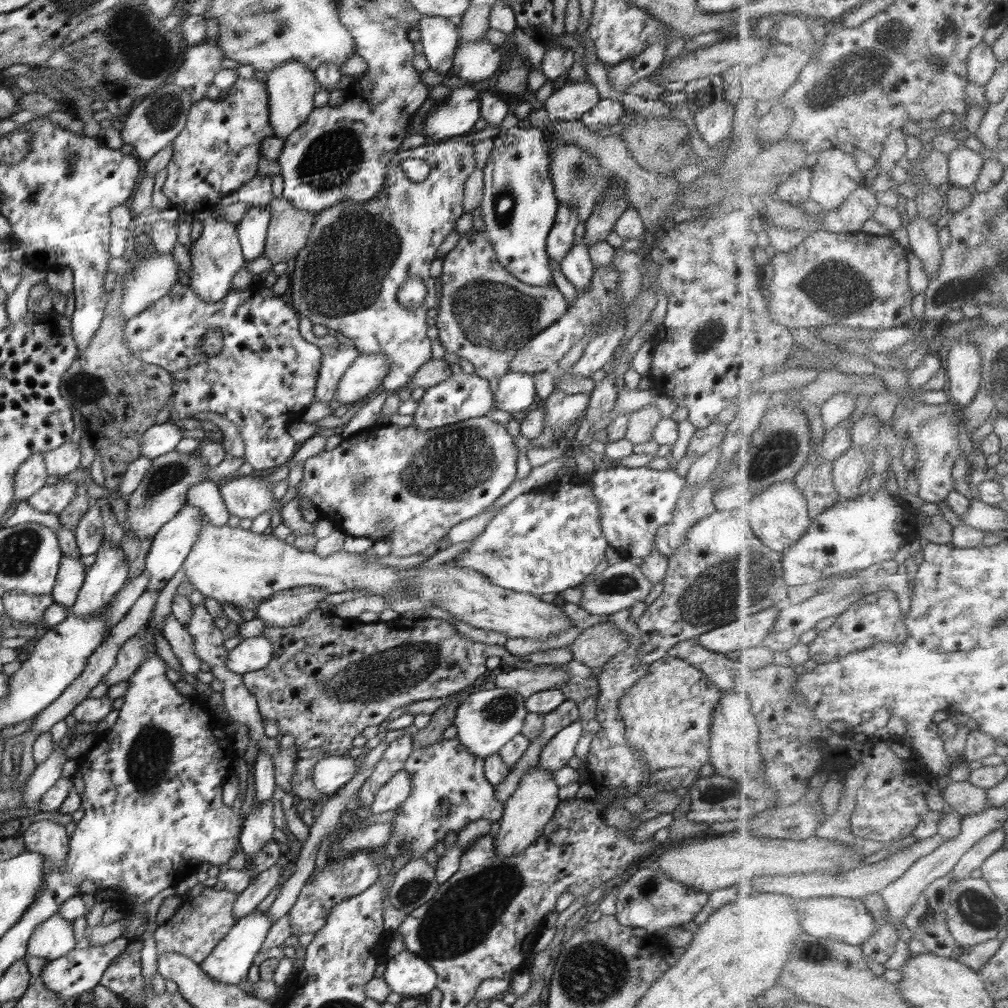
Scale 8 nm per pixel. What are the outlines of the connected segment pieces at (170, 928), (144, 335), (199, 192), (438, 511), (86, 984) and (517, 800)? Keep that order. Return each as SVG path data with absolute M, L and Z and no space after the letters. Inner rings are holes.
M206 887L200 896L183 900L172 918L158 925L155 930L157 954L175 952L200 964L207 956L210 956L214 947L228 934L237 921L233 908L238 896L238 893L226 889L216 890L213 887Z
M176 281L176 285L168 291L168 294L162 299L154 302L152 306L145 309L144 312L140 312L137 316L126 321L124 325L124 333L122 333L122 340L124 344L130 348L134 354L137 354L147 365L156 365L160 369L167 370L170 374L174 374L176 378L176 388L172 395L168 399L166 405L171 405L171 419L190 419L194 415L200 412L215 412L223 415L228 420L232 421L240 429L240 436L245 444L245 461L252 465L252 468L258 470L276 470L278 466L287 465L292 459L300 444L292 439L290 433L288 433L289 422L292 418L300 416L303 411L308 408L310 403L315 400L315 386L317 383L318 373L320 370L321 360L323 352L318 346L310 344L308 340L302 338L302 334L299 331L299 319L300 316L297 310L294 310L292 306L287 306L286 302L281 297L273 295L271 288L254 288L253 284L248 289L242 291L231 291L227 296L224 296L223 300L216 303L206 303L201 300L189 286L182 286L180 281ZM210 329L218 329L224 337L224 346L220 348L215 355L205 355L202 351L198 350L198 345L202 343L202 337L206 335L206 332Z
M238 77L238 80L225 93L217 100L206 97L193 102L185 127L171 142L173 155L166 167L168 171L162 192L168 197L169 206L176 208L183 216L215 210L220 199L232 194L254 178L258 174L261 142L266 137L274 136L273 128L269 124L269 102L265 83L256 78Z
M482 416L480 418L468 419L457 422L456 424L447 424L443 427L431 428L427 431L421 431L414 425L402 427L400 425L374 423L372 427L366 427L354 435L344 435L343 441L333 450L322 451L315 456L309 457L303 464L303 476L298 485L297 497L312 500L321 517L333 519L336 529L342 530L346 535L354 538L368 538L374 543L378 541L389 540L388 534L394 528L394 536L398 538L398 556L412 556L412 554L422 554L430 546L438 546L448 531L468 518L476 516L490 506L498 497L516 481L516 461L520 448L514 445L512 435L506 431L506 425L500 424L491 419L492 416ZM388 517L388 525L384 529L379 527L379 522Z
M120 937L104 946L90 946L87 949L74 949L72 952L49 961L44 967L41 977L43 983L59 996L56 998L56 1006L61 1007L72 996L76 996L84 991L92 991L99 984L101 976L104 974L112 960L125 950L129 941L126 937Z
M538 765L526 772L520 780L516 791L504 803L500 820L500 830L495 838L495 853L499 857L509 857L518 854L536 842L550 822L554 812L562 804L558 797L559 787L554 782L554 773L548 772Z

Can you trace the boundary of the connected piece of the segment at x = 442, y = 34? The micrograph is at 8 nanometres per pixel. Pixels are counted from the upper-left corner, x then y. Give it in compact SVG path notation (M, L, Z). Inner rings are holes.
M426 16L419 20L420 42L430 70L449 75L452 58L459 47L459 28L454 20L443 16Z

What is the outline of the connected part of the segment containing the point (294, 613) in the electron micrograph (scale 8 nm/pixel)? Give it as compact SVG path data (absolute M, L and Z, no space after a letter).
M316 587L278 591L256 608L256 616L268 626L291 627L300 624L317 607L317 603L328 595Z

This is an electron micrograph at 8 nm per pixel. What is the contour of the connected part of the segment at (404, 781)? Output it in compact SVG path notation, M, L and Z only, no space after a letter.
M398 772L378 790L368 809L372 814L398 809L410 797L410 784L408 772Z

